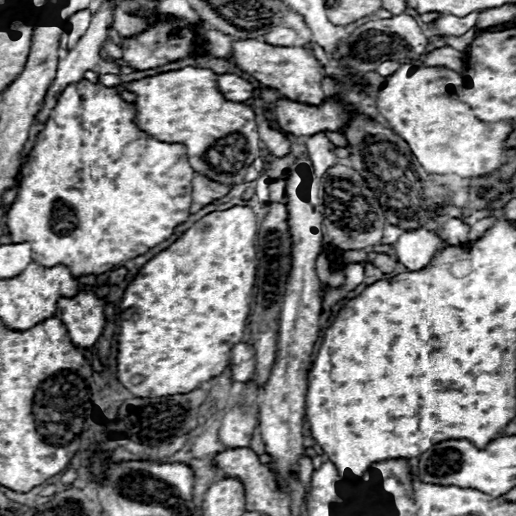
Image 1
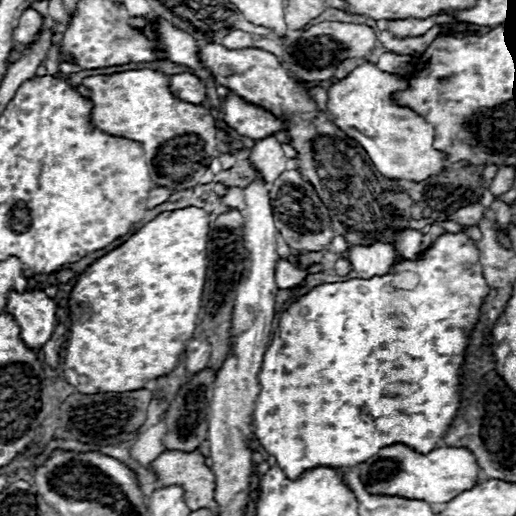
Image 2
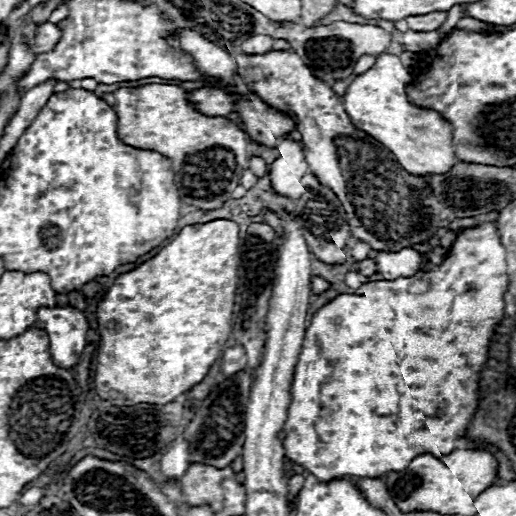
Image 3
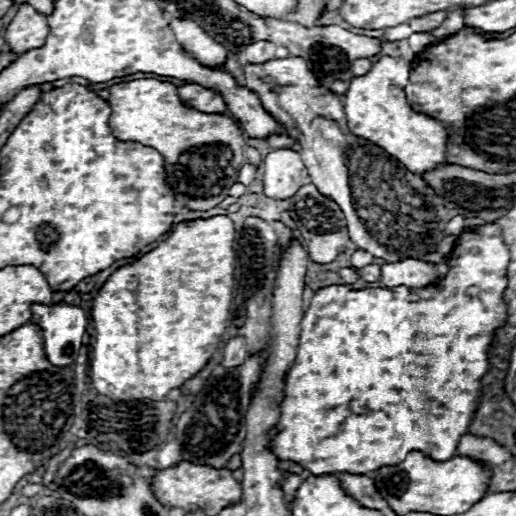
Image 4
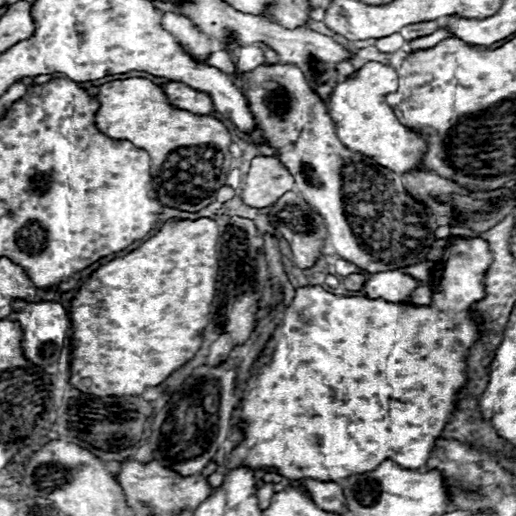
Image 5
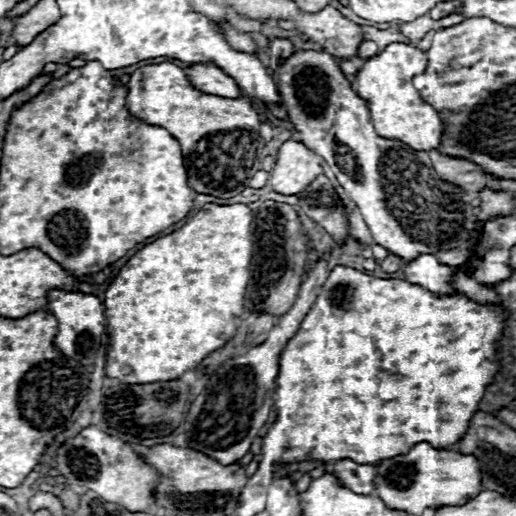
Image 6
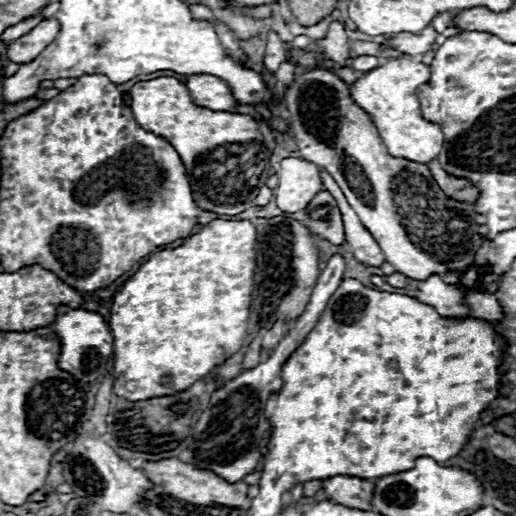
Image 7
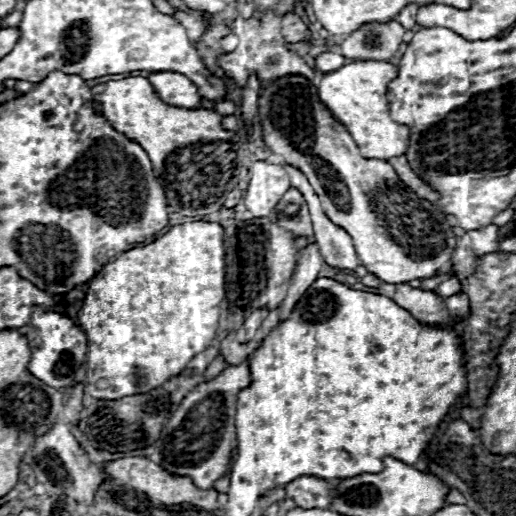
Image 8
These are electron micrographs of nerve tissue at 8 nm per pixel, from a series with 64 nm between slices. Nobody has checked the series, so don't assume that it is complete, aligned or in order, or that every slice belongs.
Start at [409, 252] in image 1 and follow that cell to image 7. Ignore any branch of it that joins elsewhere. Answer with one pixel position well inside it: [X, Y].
[448, 299]

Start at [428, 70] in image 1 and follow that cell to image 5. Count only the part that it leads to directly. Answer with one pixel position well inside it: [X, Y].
[365, 123]

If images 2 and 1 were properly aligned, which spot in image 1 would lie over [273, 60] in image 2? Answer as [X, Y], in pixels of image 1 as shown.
[315, 59]

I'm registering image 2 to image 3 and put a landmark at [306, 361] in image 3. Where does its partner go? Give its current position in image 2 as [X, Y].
[274, 351]

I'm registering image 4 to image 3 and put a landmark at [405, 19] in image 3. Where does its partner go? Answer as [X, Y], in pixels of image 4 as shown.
[408, 24]

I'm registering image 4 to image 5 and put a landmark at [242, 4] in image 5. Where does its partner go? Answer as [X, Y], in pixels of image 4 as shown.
[248, 2]

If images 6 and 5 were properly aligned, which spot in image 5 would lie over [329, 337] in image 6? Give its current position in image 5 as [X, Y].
[291, 354]

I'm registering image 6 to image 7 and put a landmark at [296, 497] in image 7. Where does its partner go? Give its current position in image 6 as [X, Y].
[287, 482]

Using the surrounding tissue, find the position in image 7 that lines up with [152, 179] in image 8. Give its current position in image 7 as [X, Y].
[180, 179]

